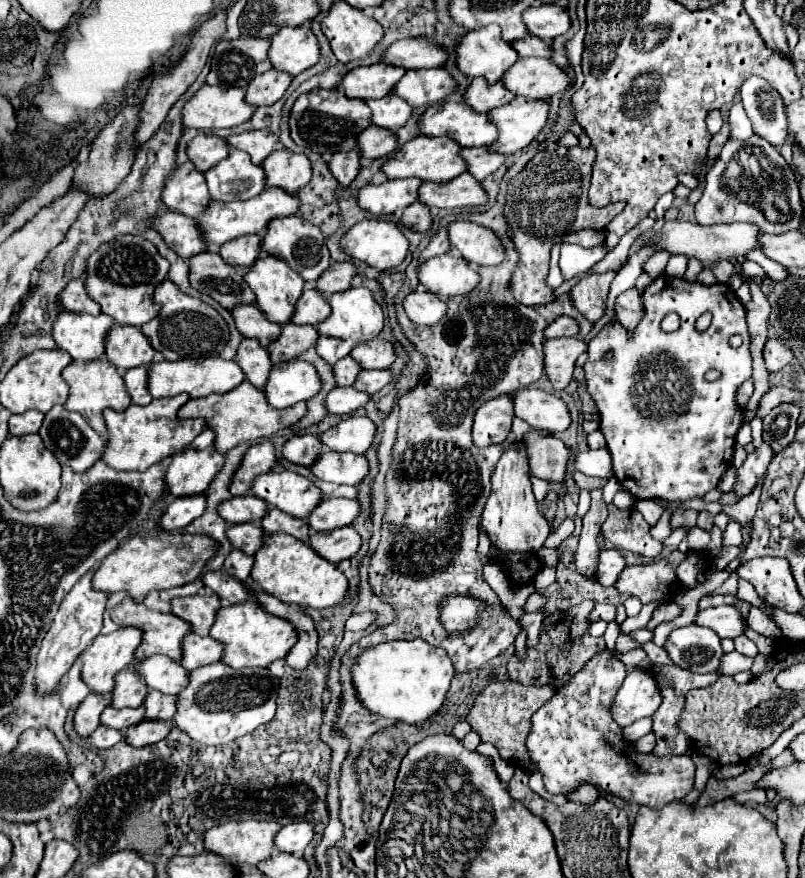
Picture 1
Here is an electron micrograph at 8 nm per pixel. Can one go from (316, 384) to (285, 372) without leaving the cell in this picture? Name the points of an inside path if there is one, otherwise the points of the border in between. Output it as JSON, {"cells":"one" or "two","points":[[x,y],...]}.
{"cells":"one","points":[[300,386]]}

